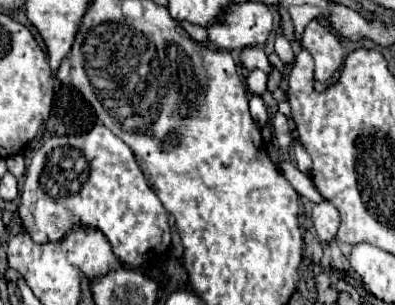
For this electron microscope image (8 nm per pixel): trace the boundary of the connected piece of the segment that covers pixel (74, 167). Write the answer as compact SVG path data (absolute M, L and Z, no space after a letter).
M97 123L85 135L51 137L33 153L23 183L19 217L25 231L37 243L61 241L69 229L79 225L93 225L105 233L113 247L113 253L131 267L141 267L147 253L163 253L171 245L171 233L167 223L169 213L165 211L155 191L147 185L133 151L103 123Z

